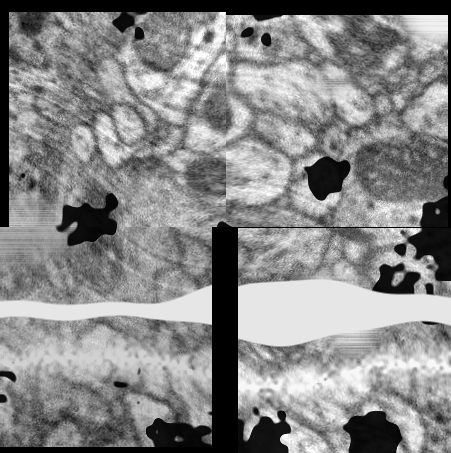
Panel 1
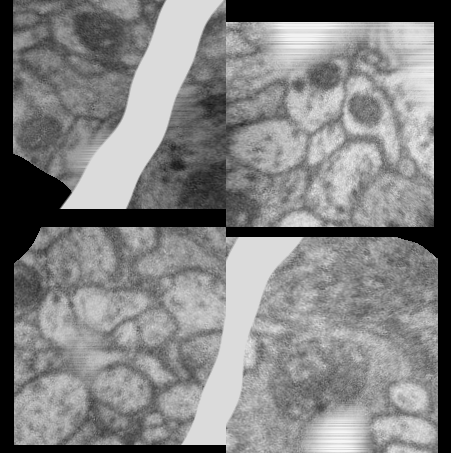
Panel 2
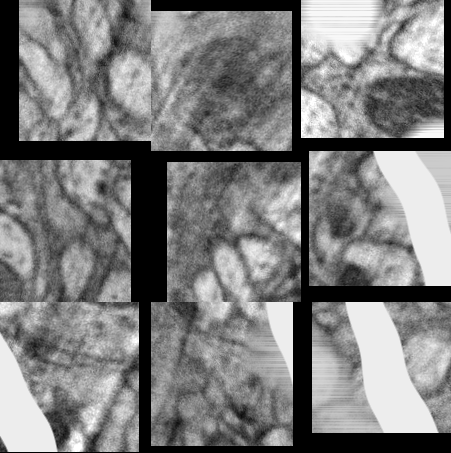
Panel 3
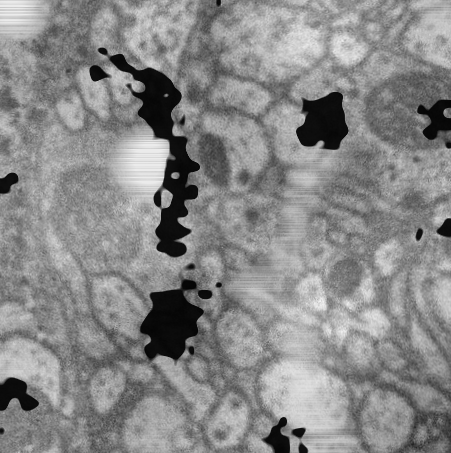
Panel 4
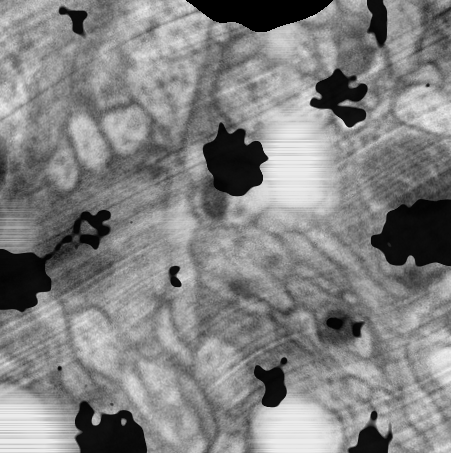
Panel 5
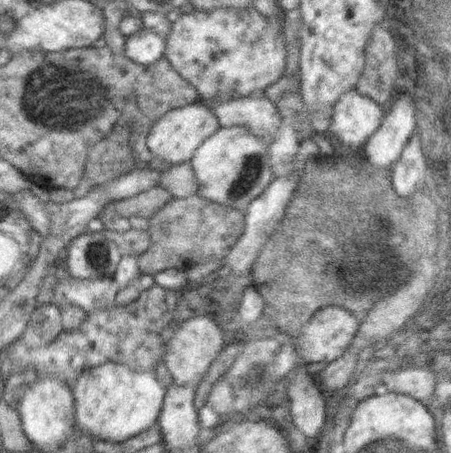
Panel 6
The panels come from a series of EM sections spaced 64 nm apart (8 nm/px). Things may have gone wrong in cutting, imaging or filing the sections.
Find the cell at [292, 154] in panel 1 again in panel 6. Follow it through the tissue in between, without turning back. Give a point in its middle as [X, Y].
[259, 116]

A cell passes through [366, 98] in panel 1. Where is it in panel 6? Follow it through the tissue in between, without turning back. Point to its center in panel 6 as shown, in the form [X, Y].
[144, 47]

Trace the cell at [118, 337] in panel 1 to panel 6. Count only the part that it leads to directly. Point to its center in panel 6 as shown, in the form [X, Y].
[333, 332]

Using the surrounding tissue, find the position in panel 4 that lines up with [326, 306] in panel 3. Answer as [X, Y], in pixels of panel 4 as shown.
[333, 321]

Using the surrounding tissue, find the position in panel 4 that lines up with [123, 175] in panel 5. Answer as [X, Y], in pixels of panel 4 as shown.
[124, 123]

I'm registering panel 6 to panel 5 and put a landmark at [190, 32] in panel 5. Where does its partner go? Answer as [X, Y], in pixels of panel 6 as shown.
[315, 7]

